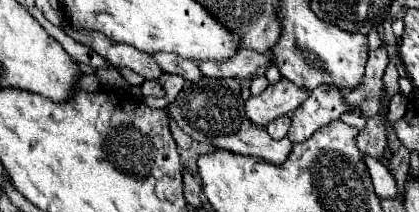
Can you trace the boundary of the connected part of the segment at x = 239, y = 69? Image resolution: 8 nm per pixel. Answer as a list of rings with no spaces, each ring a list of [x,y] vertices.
[[[241,49],[237,55],[225,63],[217,61],[201,61],[199,69],[205,77],[235,77],[235,79],[245,79],[253,75],[257,69],[267,67],[273,61],[273,51],[257,53],[253,49]]]

